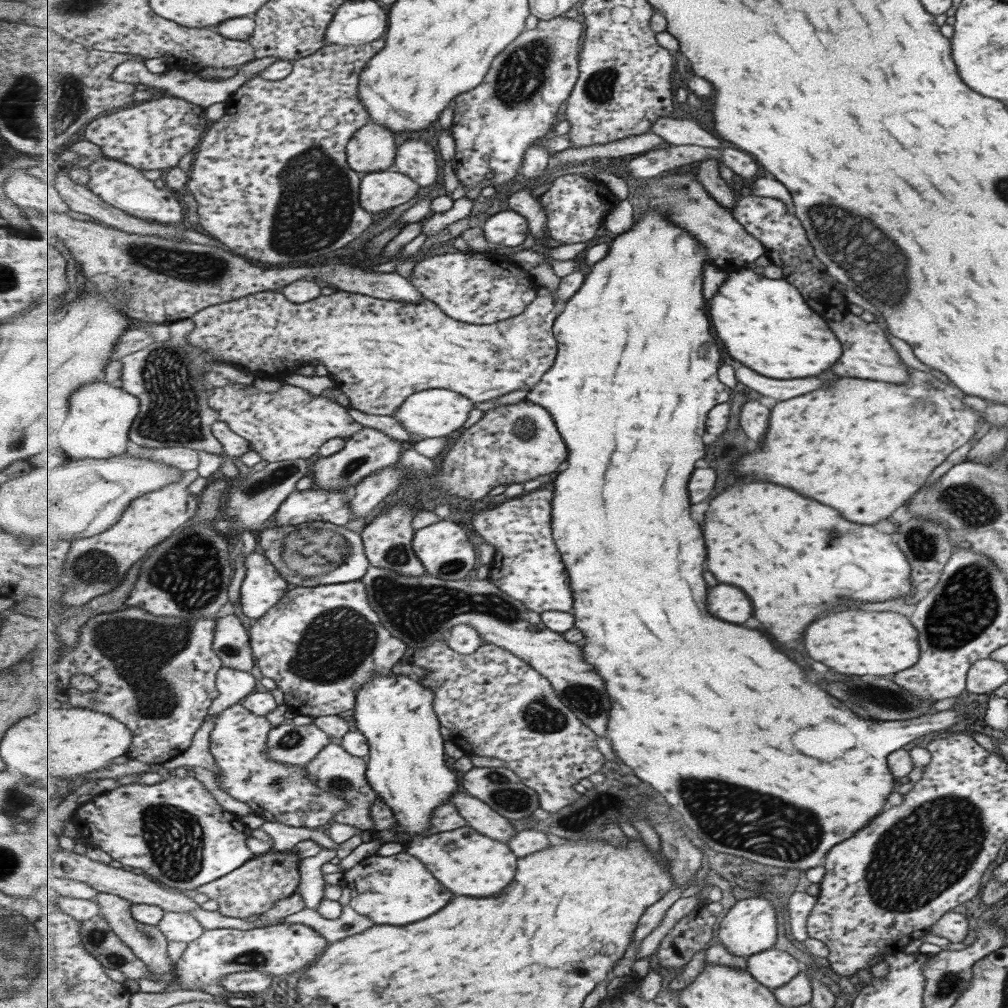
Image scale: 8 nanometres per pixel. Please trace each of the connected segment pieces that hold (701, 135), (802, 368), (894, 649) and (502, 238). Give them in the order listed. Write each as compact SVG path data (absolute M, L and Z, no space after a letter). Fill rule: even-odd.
M661 117L652 127L652 132L661 136L671 146L696 145L711 146L711 148L721 146L721 140L715 134L705 130L699 122L689 119Z
M748 267L729 270L729 278L726 280L715 302L709 304L715 326L713 329L717 330L717 336L721 338L721 342L725 342L725 346L737 361L741 360L741 363L769 378L817 376L837 362L843 352L841 344L837 342L835 334L829 330L827 324L815 314L816 311L808 306L804 294L792 282L785 278L773 280L763 274L755 274Z
M845 610L829 612L817 622L811 622L805 630L805 650L813 660L823 662L841 674L895 674L901 672L919 658L917 630L909 620L897 612L863 612L863 610Z
M511 209L492 214L484 220L484 235L493 245L519 246L527 240L530 233L528 218Z

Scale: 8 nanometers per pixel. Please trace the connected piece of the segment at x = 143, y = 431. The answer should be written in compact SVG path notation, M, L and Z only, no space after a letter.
M193 318L176 321L170 324L169 341L155 341L147 348L123 358L121 387L140 400L140 413L133 423L130 438L132 442L147 448L185 447L223 454L226 458L227 453L212 430L221 414L209 407L211 389L205 382L205 372L226 363L187 339L195 326Z

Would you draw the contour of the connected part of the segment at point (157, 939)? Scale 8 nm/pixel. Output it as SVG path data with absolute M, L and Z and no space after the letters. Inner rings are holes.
M100 893L95 898L95 901L101 905L100 914L105 915L105 919L107 919L107 923L111 925L113 931L121 937L123 942L127 943L133 949L133 952L143 960L143 962L147 963L154 977L152 980L161 982L161 978L165 976L165 972L167 972L167 974L169 974L169 972L173 974L175 962L169 957L169 940L158 926L151 927L149 924L145 924L133 918L133 912L131 912L133 902L110 893Z

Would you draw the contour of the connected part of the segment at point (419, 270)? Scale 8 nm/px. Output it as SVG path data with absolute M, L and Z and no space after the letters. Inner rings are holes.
M449 250L441 255L436 254L419 262L409 280L413 281L413 285L426 299L436 302L451 318L473 325L495 324L523 314L525 309L536 300L536 290L541 287L531 272L515 264L515 260L511 260L510 256L492 252L461 253Z

